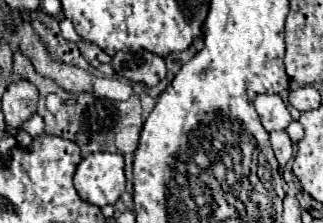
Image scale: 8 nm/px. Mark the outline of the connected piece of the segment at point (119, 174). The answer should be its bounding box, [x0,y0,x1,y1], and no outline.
[74,152,124,204]

